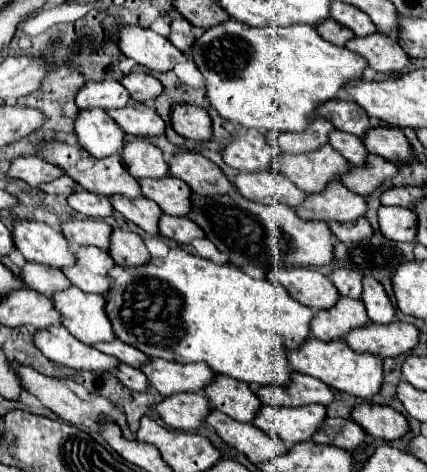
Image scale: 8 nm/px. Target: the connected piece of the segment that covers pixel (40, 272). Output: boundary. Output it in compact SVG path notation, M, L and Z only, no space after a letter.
M25 262L19 278L23 280L25 286L29 286L35 292L41 292L45 296L53 296L59 290L69 288L69 280L65 278L65 274L53 266L45 266L45 264L37 264L37 262Z

